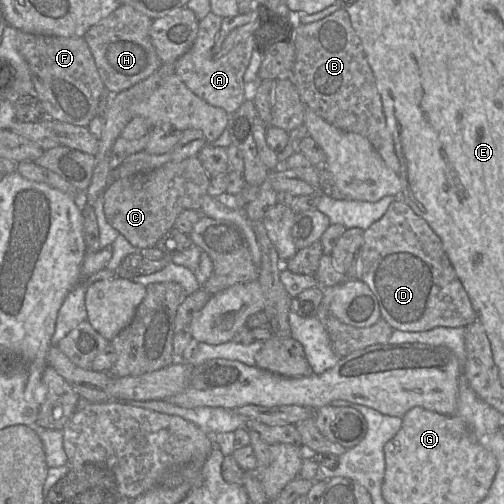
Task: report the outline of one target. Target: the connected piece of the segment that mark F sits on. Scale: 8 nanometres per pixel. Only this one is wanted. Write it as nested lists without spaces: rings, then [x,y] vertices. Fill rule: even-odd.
[[[17,30],[17,49],[29,66],[47,118],[87,127],[98,115],[101,98],[108,93],[84,37],[46,36]]]

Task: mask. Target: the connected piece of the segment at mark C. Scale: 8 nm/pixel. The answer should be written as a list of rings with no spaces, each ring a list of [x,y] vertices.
[[[193,156],[179,162],[170,161],[149,172],[139,172],[122,179],[110,181],[103,192],[105,217],[108,223],[118,230],[132,246],[138,249],[156,247],[159,239],[174,227],[175,220],[182,211],[200,211],[210,179],[198,157]]]

